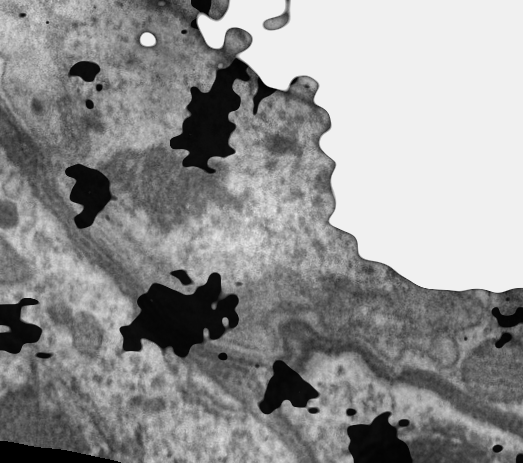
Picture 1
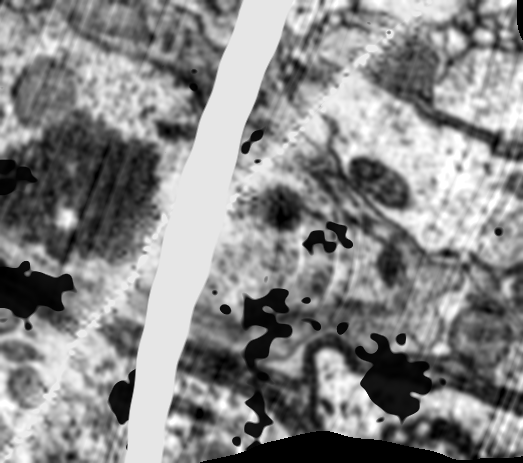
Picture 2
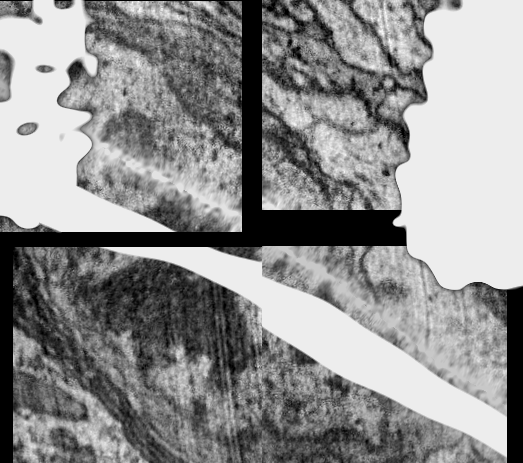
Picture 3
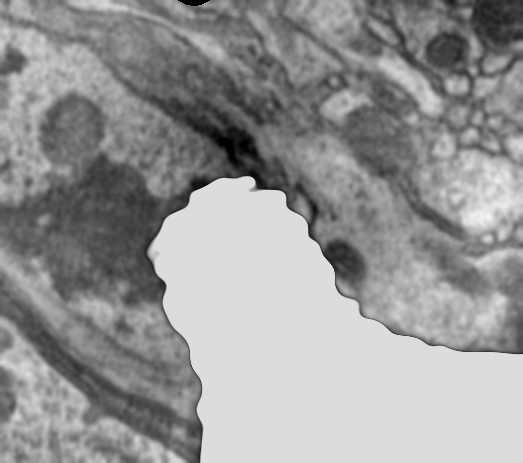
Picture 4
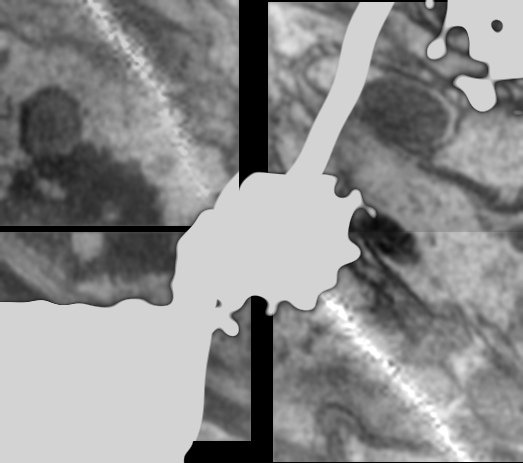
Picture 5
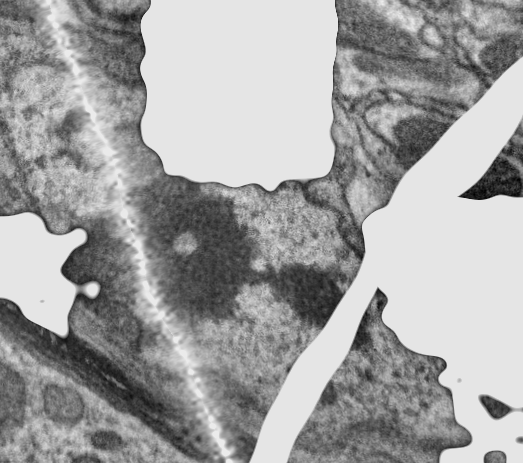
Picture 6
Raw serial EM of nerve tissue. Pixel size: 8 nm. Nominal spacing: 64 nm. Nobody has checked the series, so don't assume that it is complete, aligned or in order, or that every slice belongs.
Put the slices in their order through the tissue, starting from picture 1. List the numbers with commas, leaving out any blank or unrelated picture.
1, 3, 4, 2, 5, 6

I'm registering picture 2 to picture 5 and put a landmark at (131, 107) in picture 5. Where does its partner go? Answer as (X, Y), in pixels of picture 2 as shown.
(127, 73)

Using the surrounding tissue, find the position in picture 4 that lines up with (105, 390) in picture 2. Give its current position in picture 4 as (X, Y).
(70, 440)

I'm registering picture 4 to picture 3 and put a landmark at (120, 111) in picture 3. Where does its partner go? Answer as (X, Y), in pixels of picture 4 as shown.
(66, 97)

